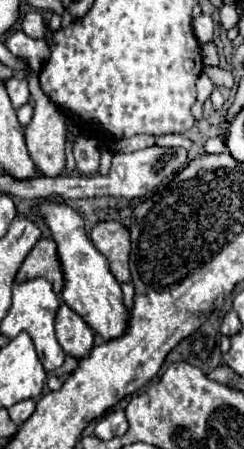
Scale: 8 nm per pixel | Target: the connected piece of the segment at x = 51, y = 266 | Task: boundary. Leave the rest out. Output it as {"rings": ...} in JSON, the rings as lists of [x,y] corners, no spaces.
{"rings":[[[40,239],[34,245],[34,249],[28,253],[22,267],[18,269],[16,283],[24,283],[32,277],[44,277],[46,281],[52,281],[52,289],[56,289],[56,295],[60,295],[64,279],[56,257],[56,243],[52,239]]]}

